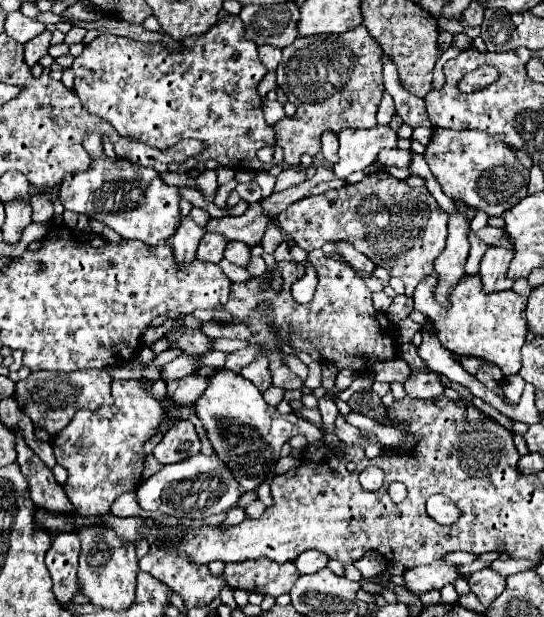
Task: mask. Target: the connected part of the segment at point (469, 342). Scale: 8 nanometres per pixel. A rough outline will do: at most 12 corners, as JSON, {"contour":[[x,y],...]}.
{"contour":[[437,276],[413,292],[443,348],[521,368],[527,300],[485,294],[465,276],[451,306],[433,298]]}

